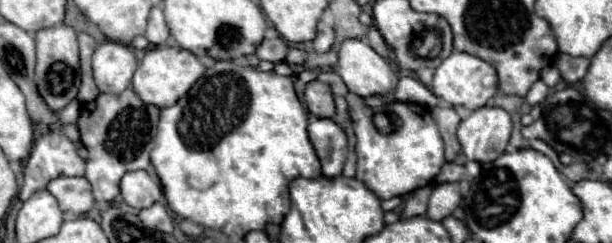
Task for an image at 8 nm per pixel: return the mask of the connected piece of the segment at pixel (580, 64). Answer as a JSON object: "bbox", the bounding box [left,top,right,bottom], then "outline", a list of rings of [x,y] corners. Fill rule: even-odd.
{"bbox":[555,53,589,83],"outline":[[[559,53],[555,59],[555,65],[567,83],[577,83],[585,77],[589,59],[587,57],[569,57],[565,53]]]}

